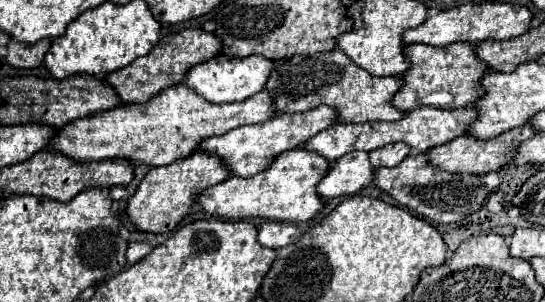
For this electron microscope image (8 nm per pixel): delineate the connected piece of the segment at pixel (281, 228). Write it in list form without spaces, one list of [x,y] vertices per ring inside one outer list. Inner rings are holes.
[[[264,222],[260,226],[258,242],[266,248],[284,248],[300,238],[302,230],[296,224],[288,222]]]

